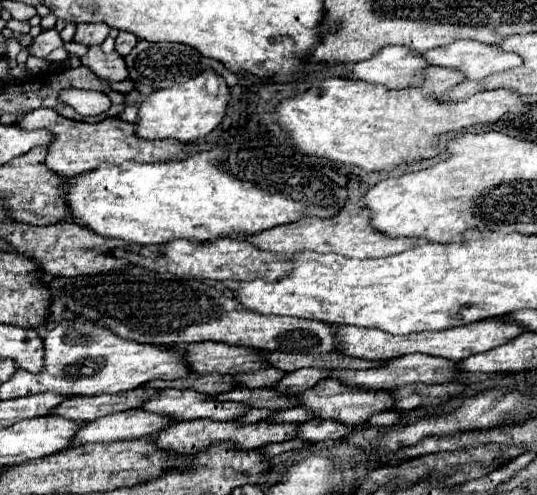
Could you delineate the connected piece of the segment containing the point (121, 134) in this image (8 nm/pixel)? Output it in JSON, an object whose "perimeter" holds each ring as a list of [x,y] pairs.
{"perimeter":[[[37,108],[29,114],[25,114],[19,122],[19,128],[23,130],[39,130],[45,128],[53,134],[53,142],[47,146],[47,156],[45,156],[45,166],[55,172],[61,178],[71,178],[73,174],[81,174],[85,170],[97,168],[101,162],[125,162],[125,160],[135,160],[135,162],[163,162],[169,158],[185,158],[187,152],[183,150],[185,144],[173,142],[173,140],[145,140],[137,138],[133,134],[133,124],[127,124],[119,118],[105,118],[97,124],[87,124],[87,122],[75,122],[69,118],[59,116],[51,108]]]}

